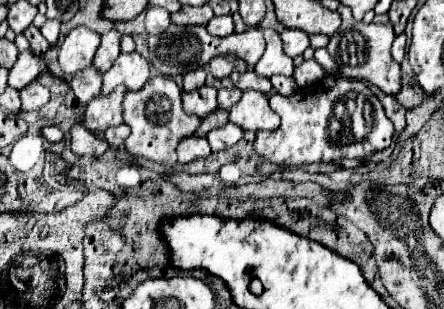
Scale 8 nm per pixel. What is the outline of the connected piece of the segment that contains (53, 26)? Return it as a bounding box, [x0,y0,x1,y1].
[40,20,60,44]

